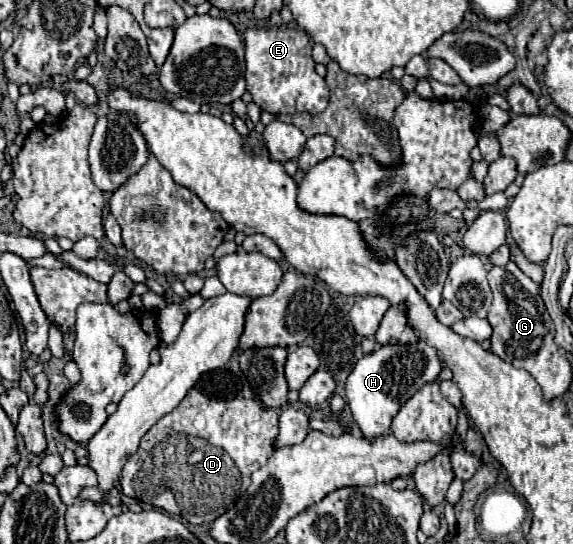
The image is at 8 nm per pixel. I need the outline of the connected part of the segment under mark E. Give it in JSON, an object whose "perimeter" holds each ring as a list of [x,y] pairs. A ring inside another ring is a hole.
{"perimeter":[[[247,28],[245,32],[245,60],[247,60],[247,90],[253,94],[253,102],[271,114],[297,114],[309,112],[319,114],[327,108],[329,102],[329,88],[325,80],[315,72],[315,62],[311,58],[311,40],[299,28]]]}

